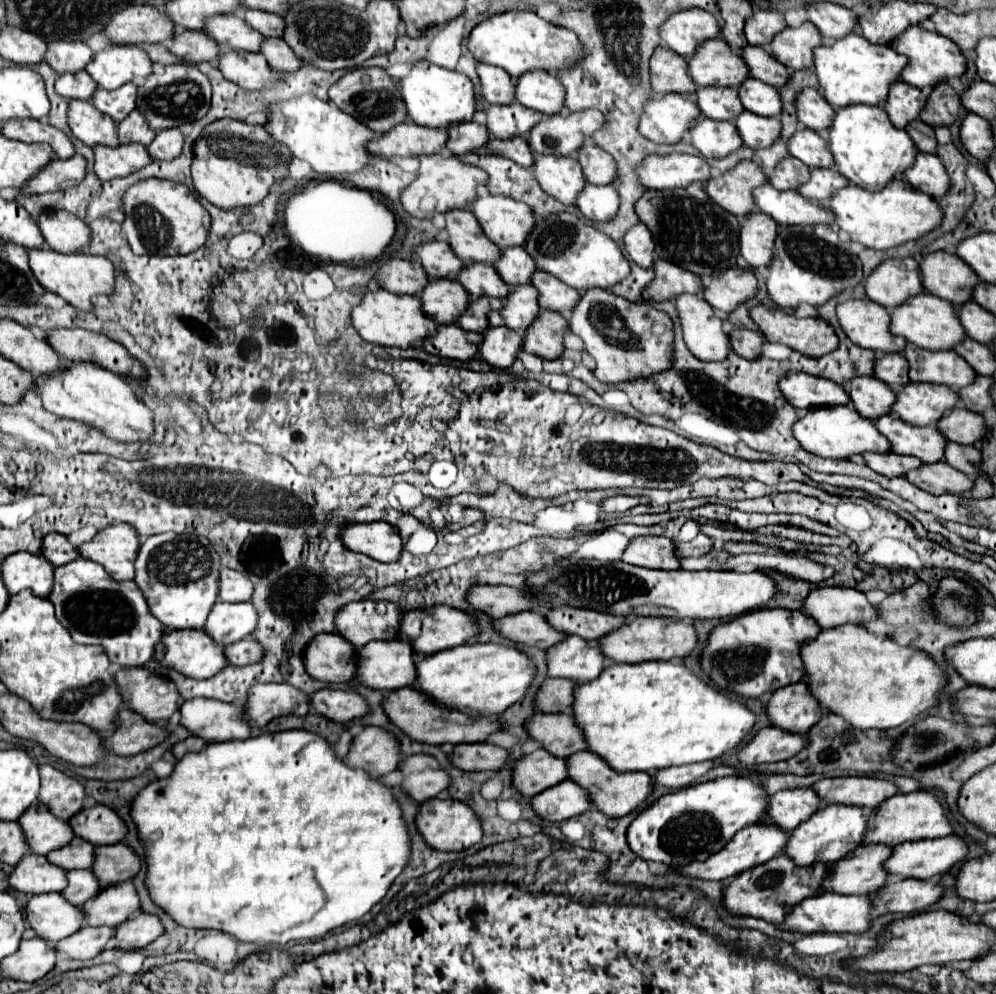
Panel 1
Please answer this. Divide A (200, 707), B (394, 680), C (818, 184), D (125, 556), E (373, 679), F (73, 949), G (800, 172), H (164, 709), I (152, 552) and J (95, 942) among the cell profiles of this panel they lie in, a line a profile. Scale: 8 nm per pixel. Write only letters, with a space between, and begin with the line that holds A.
A
B E
C
D
F J
G
H
I

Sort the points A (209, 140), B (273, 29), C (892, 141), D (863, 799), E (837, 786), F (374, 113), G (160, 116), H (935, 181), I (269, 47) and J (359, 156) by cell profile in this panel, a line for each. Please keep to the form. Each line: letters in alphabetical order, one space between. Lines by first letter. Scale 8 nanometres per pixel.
A
B
C
D E
F
G
H
I
J

